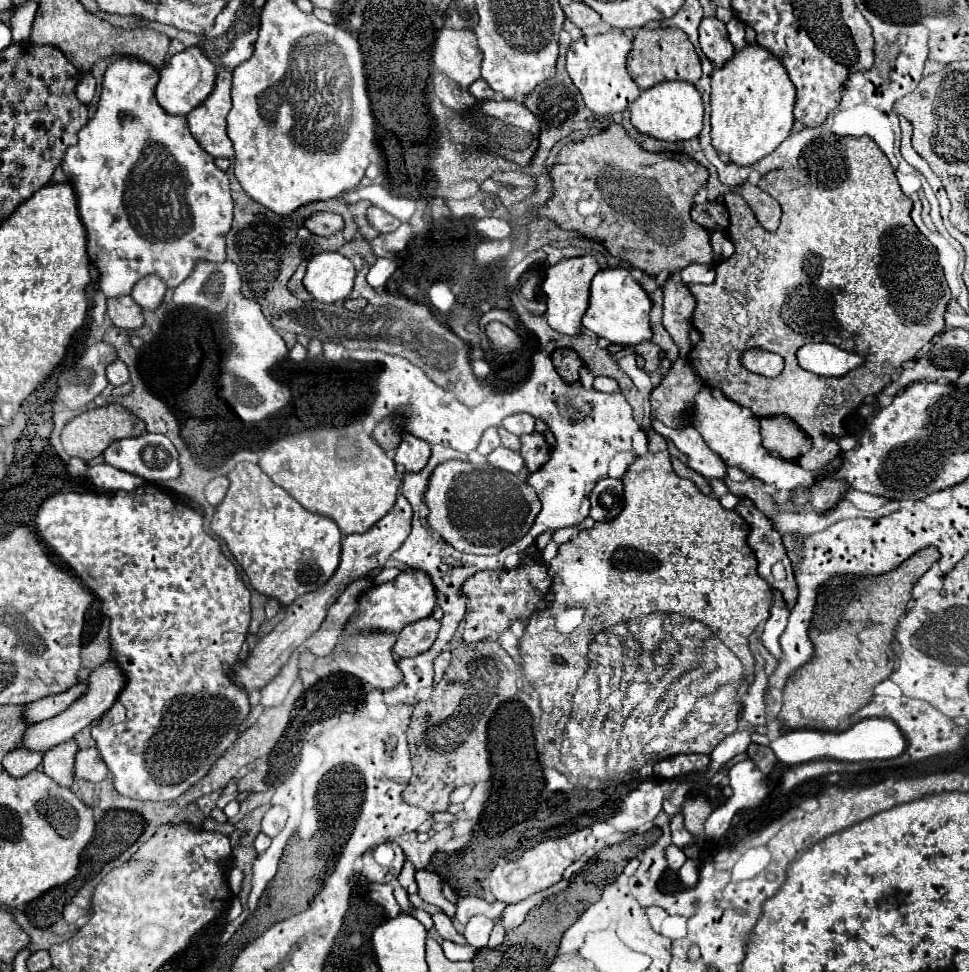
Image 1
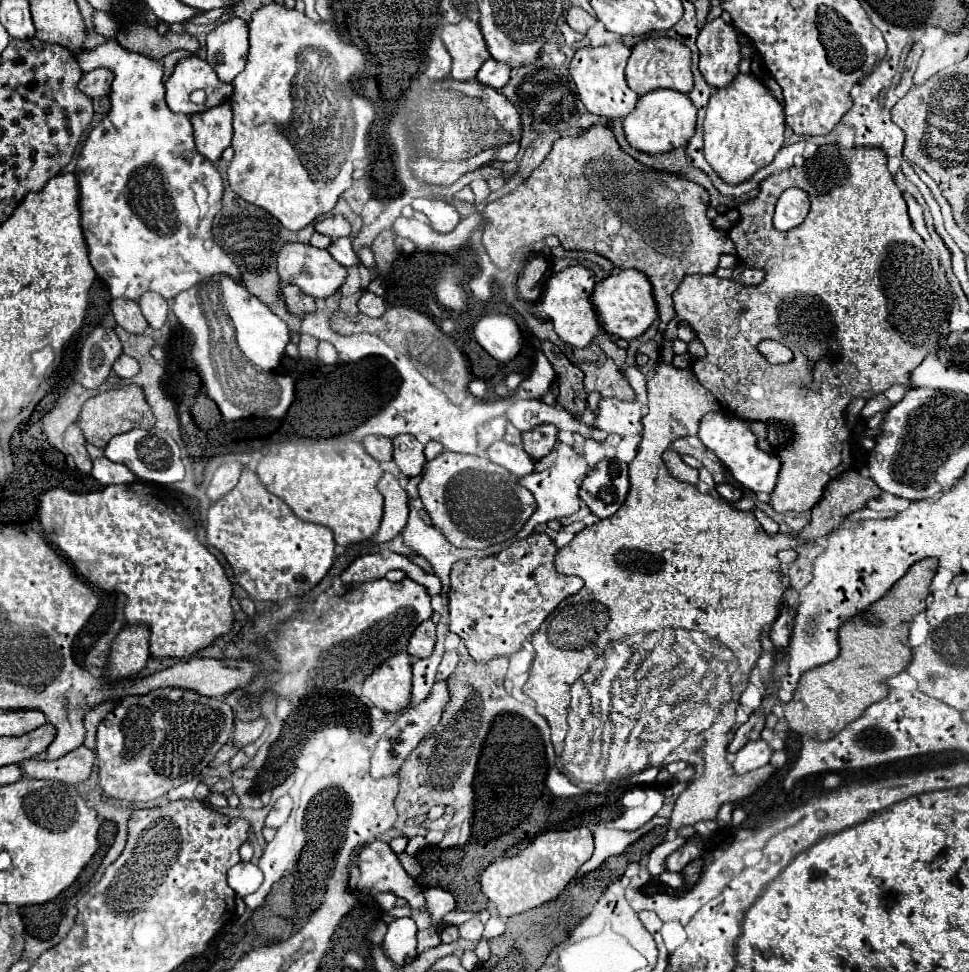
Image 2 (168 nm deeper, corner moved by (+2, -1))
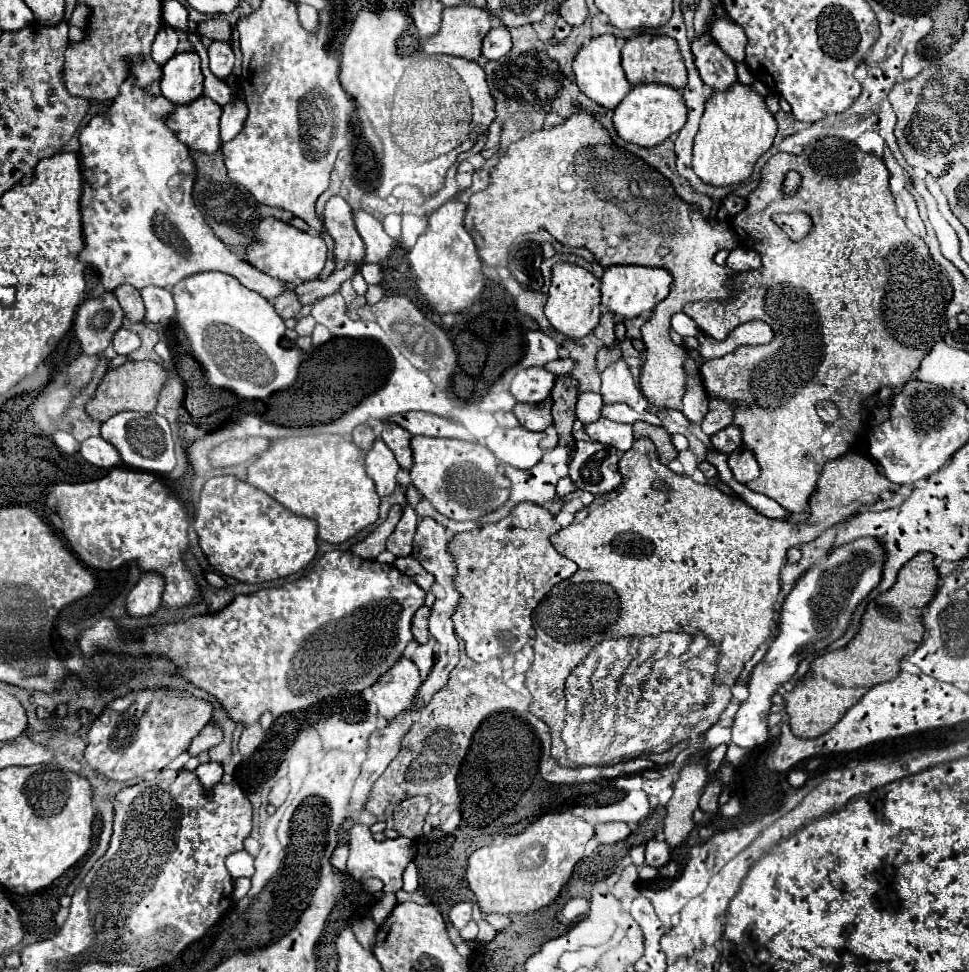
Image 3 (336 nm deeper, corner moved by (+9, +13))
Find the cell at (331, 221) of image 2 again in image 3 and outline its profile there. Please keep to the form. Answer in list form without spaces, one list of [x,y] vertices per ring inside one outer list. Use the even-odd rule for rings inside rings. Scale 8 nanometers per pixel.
[[[333,196],[325,204],[325,228],[333,238],[333,260],[343,264],[363,264],[365,244],[355,228],[351,206],[343,196]]]

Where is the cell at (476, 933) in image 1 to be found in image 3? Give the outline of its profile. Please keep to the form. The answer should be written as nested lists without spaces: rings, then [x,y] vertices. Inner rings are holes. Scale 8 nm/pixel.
[[[459,902],[459,904],[455,904],[453,908],[451,908],[451,912],[449,912],[449,920],[451,920],[451,924],[455,926],[455,928],[463,928],[469,920],[471,920],[471,902]]]

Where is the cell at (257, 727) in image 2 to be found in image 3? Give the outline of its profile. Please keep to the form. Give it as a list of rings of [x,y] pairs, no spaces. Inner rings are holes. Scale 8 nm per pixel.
[[[207,724],[201,734],[191,742],[191,748],[189,748],[189,756],[197,756],[199,752],[203,750],[209,750],[211,746],[219,744],[223,740],[223,734],[221,734],[221,728],[217,728],[215,724]]]

